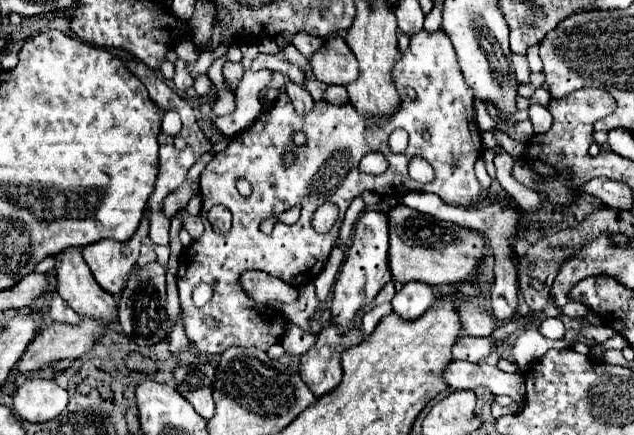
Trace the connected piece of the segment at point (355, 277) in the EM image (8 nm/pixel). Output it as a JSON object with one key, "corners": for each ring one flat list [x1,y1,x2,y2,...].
{"corners":[[367,210,357,220,351,248,347,250,347,258,345,258,341,274,335,282,333,304,331,304,331,314,333,314,335,324,343,332,347,332,351,328,351,322,353,322,357,310,363,308,365,304,369,304,389,280,391,280,391,270,389,270,389,218,381,212]]}

